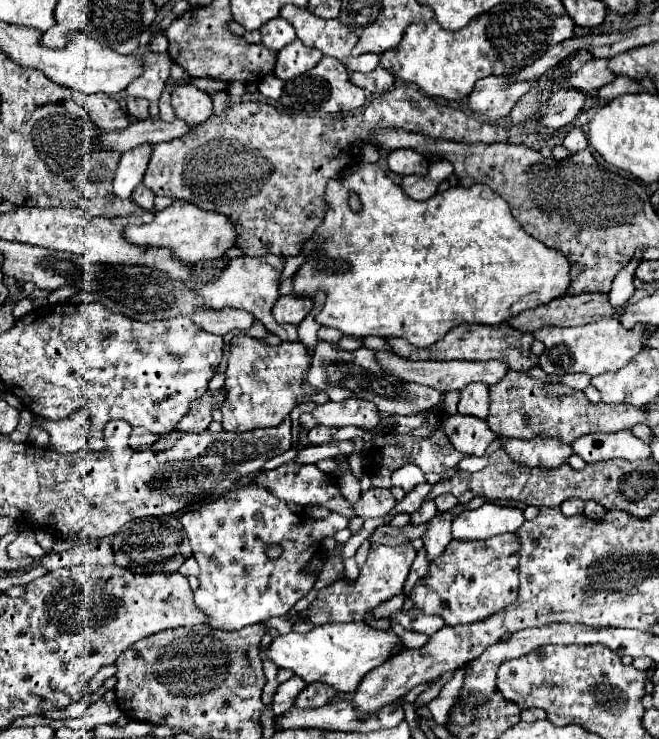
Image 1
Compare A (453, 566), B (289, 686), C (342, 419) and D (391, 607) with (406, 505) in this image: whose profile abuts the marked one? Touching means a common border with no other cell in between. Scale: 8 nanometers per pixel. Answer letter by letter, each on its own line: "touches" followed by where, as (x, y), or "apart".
A: apart
B: apart
C: apart
D: apart

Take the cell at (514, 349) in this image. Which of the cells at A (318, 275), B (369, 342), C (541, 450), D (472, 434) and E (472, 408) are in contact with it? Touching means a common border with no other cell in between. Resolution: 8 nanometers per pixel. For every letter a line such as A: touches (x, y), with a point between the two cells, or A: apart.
A: touches (444, 335)
B: touches (388, 344)
C: apart
D: apart
E: apart

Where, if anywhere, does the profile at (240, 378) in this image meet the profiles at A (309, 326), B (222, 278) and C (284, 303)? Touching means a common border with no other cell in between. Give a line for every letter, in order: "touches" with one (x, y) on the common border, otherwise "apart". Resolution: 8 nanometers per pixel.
A: touches (306, 348)
B: touches (291, 341)
C: apart

